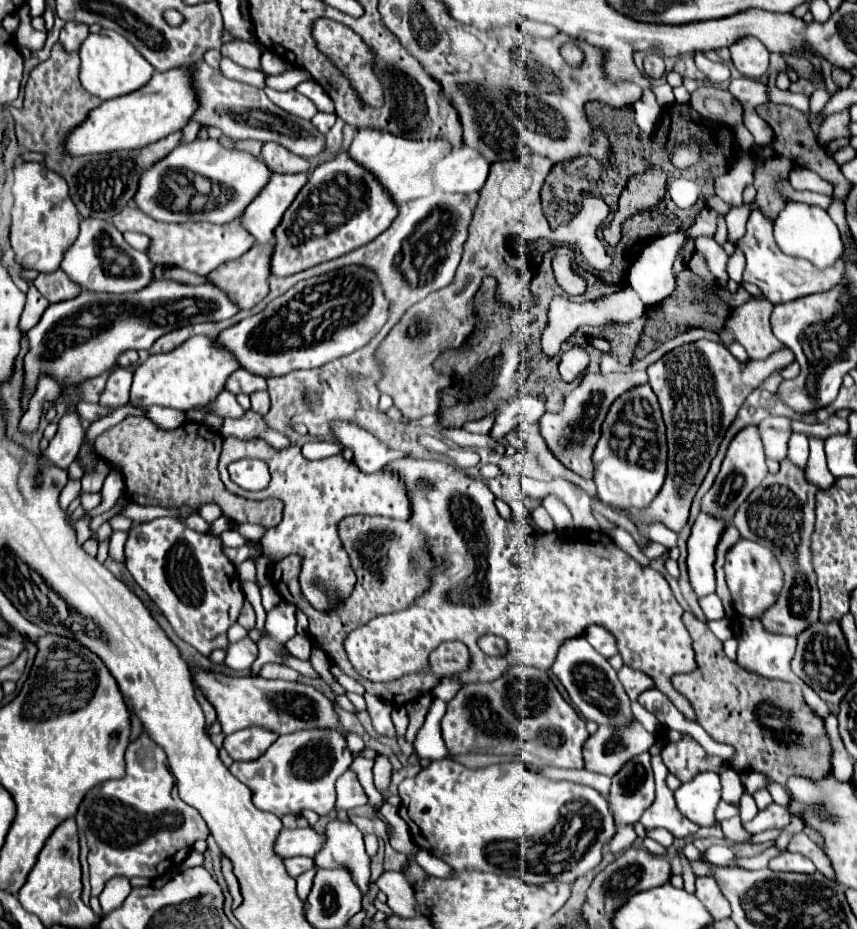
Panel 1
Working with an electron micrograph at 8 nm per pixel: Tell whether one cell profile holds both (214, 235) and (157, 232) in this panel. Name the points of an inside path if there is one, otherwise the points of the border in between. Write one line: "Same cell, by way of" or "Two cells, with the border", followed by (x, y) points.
Same cell, by way of (197, 246)

